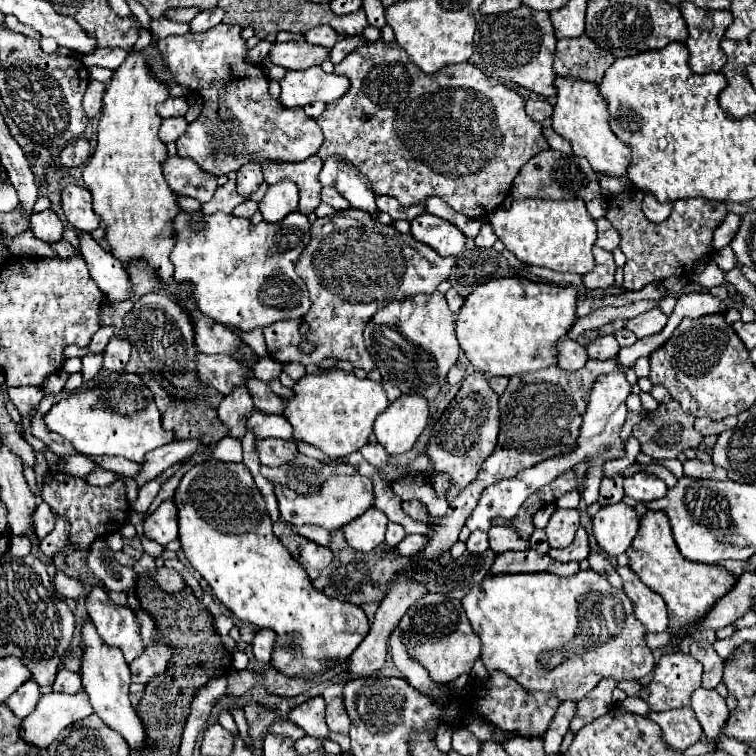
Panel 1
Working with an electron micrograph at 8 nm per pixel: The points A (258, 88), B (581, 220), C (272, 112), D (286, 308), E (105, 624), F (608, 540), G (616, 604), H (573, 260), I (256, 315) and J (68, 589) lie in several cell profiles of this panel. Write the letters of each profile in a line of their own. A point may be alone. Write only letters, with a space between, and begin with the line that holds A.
A C
B H
D I
E
F
G
J

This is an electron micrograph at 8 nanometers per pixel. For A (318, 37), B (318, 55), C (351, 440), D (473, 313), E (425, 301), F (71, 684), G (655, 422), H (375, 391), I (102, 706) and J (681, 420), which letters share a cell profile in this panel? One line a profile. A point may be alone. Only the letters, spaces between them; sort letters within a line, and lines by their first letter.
A
B
C H
D
E
F
G J
I

